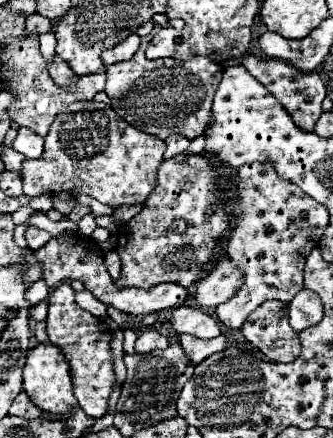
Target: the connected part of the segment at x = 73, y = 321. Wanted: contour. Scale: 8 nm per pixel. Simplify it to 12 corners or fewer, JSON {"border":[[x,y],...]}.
{"border":[[68,283],[48,297],[46,333],[74,397],[102,417],[114,389],[110,331]]}

